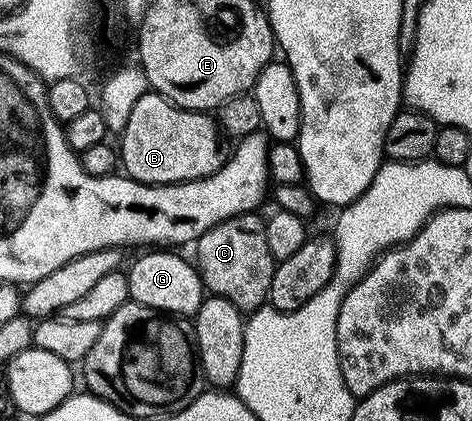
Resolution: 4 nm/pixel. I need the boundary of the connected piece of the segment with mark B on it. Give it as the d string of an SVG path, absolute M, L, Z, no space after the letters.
M154 90L141 94L129 114L129 122L125 122L125 130L117 140L122 171L142 184L183 184L186 180L200 180L213 174L223 165L225 153L219 145L220 129L216 121L209 117L207 112L190 112L187 108L179 108L172 100L166 100Z

